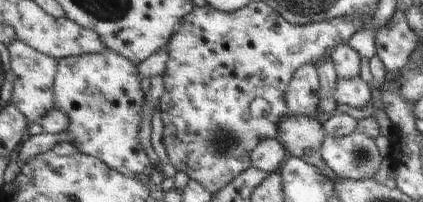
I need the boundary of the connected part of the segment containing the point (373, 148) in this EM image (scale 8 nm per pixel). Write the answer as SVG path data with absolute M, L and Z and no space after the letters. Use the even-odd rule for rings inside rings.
M359 130L345 138L327 134L323 140L323 158L337 176L355 182L373 180L383 162L375 138Z

